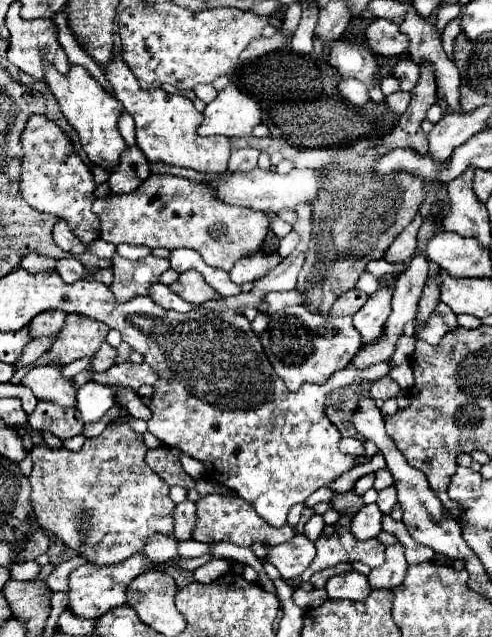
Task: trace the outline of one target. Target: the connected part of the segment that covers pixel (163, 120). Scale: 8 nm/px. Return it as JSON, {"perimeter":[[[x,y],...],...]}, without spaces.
{"perimeter":[[[118,51],[112,59],[102,67],[104,77],[110,81],[114,95],[124,103],[124,109],[136,121],[136,145],[144,151],[150,163],[164,163],[172,167],[190,167],[202,173],[222,173],[226,171],[226,163],[230,157],[230,139],[224,135],[202,137],[198,135],[198,127],[204,121],[204,115],[196,111],[194,103],[180,95],[168,93],[166,89],[140,89],[138,79],[128,69],[124,61],[124,53]]]}

